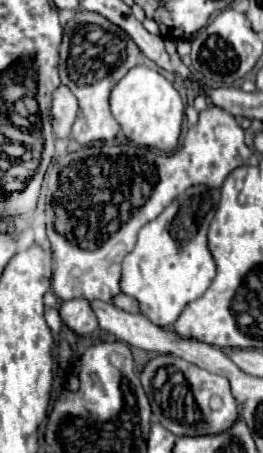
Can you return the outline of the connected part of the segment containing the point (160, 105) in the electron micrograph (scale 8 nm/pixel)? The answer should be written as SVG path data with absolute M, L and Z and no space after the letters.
M136 65L134 69L130 69L112 89L110 109L114 119L120 123L124 135L128 137L128 141L144 147L154 147L164 153L176 149L182 131L184 103L174 85L158 71L144 65Z

